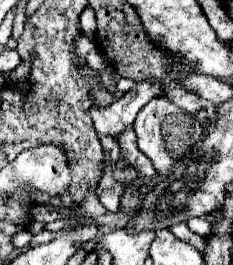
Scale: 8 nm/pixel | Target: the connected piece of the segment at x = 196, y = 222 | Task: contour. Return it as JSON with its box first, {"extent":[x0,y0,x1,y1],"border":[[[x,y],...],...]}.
{"extent":[188,217,212,236],"border":[[[206,217],[192,218],[188,222],[188,227],[201,236],[207,236],[212,231],[212,225],[206,220]]]}

